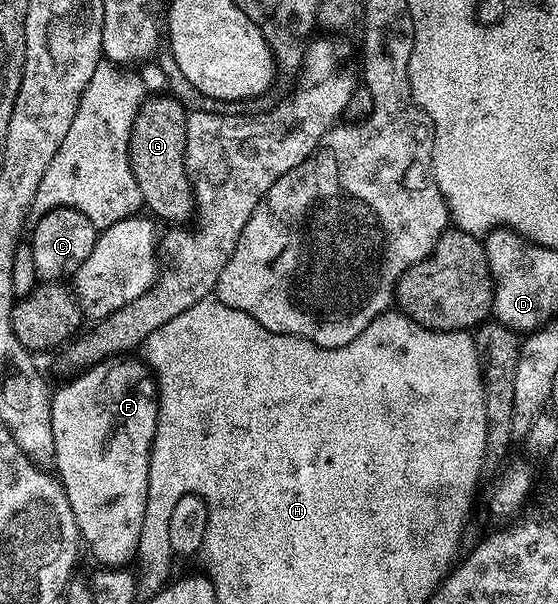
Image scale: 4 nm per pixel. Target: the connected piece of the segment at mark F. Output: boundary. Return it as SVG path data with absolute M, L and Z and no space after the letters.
M112 359L103 361L99 365L93 365L89 369L82 370L68 385L56 388L51 394L51 422L53 423L53 447L55 448L54 470L65 495L69 499L69 507L73 507L73 519L77 519L79 536L82 544L91 548L93 556L99 560L100 566L117 569L130 566L130 561L139 553L139 540L141 539L141 523L145 523L145 503L149 495L149 459L151 458L151 444L153 435L157 431L157 415L159 414L159 394L155 378L150 369L142 360L127 361L131 359Z

